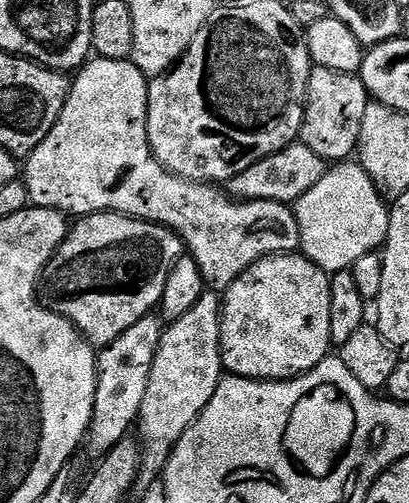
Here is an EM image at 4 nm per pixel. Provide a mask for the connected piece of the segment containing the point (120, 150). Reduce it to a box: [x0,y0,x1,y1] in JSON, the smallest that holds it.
[24,57,302,293]

